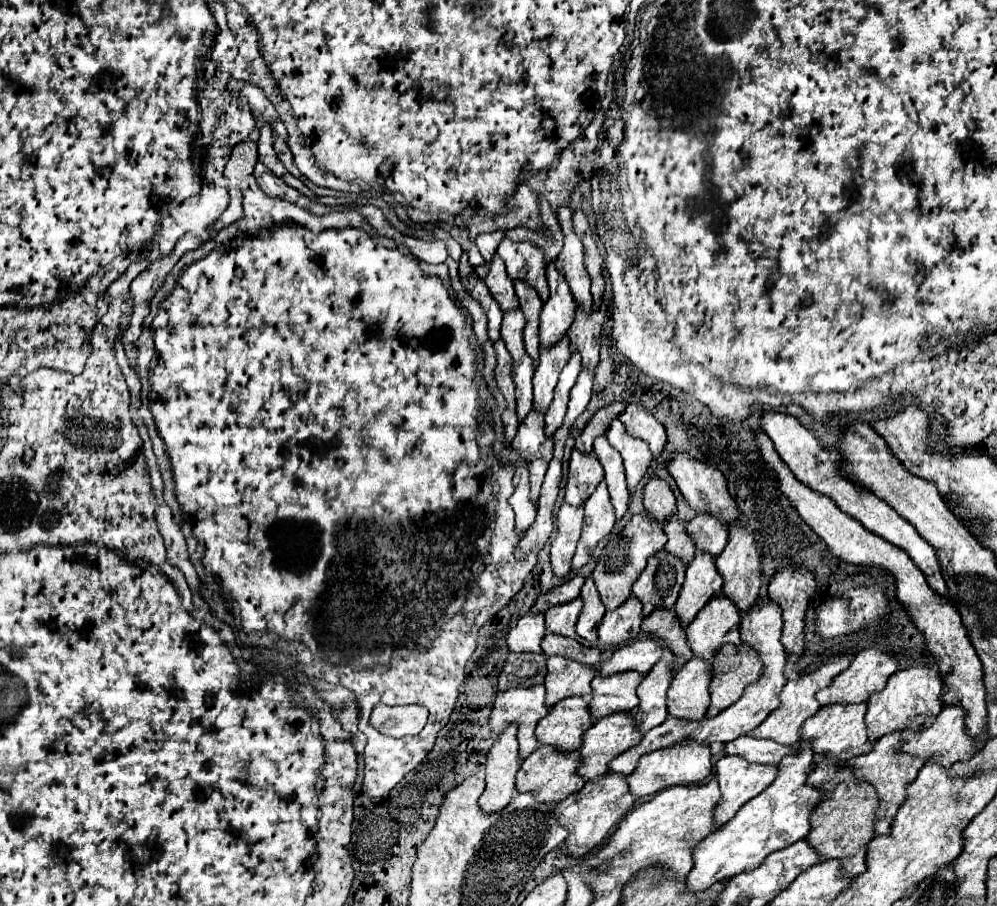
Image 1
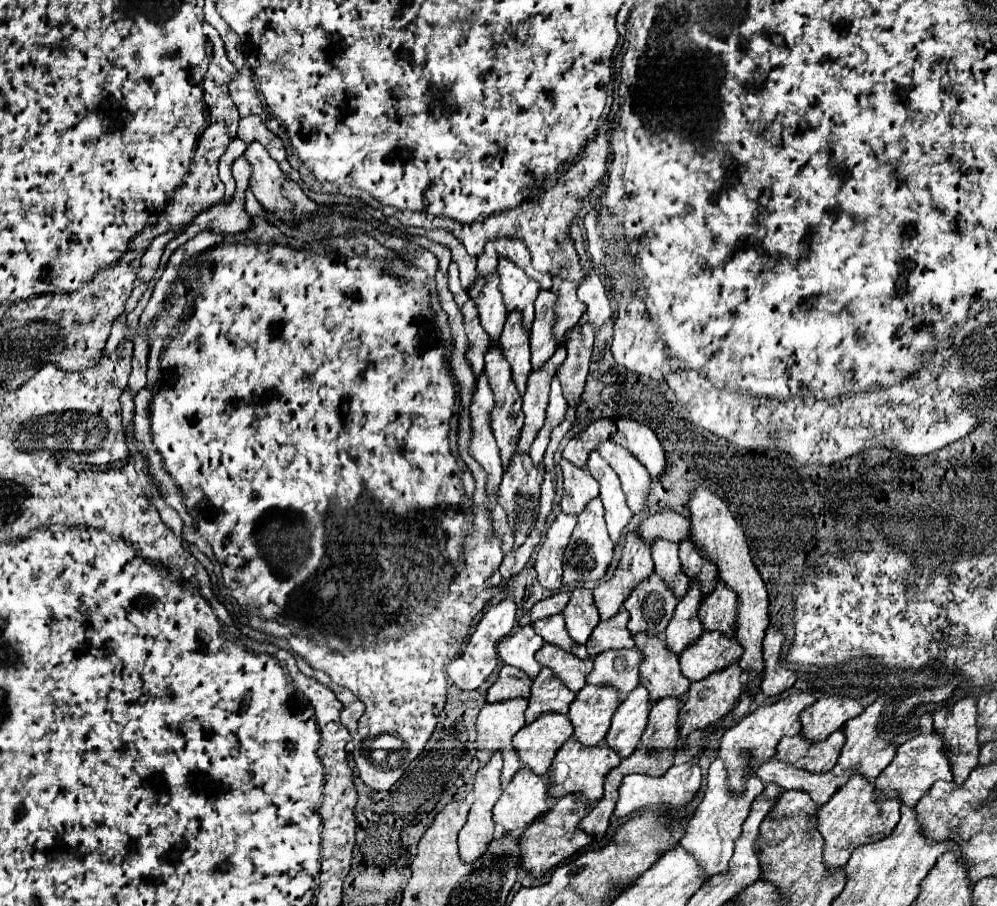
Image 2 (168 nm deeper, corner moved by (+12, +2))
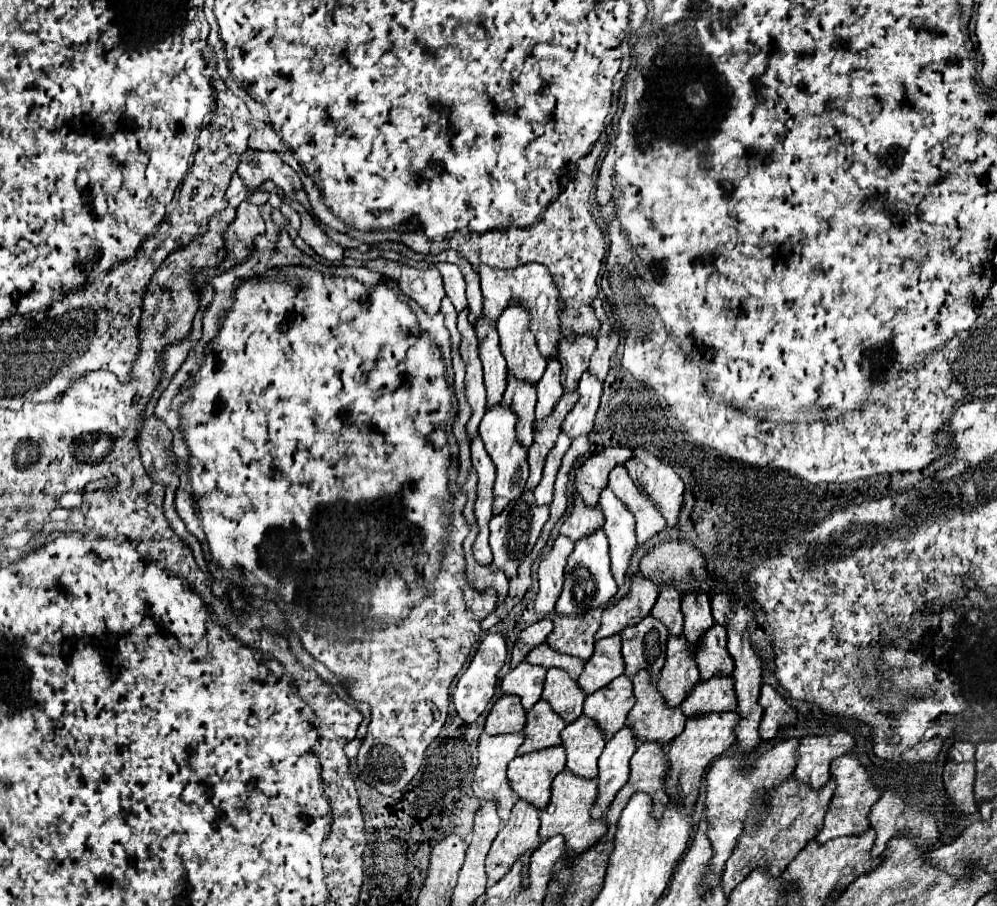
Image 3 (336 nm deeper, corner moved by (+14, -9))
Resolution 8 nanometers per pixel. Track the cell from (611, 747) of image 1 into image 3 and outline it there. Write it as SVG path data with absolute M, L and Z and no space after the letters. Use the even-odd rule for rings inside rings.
M569 769L561 771L551 785L551 801L541 809L539 835L543 839L557 833L565 835L569 857L589 849L607 833L607 823L603 819L593 819L589 815L589 809L593 809L595 801L597 801L597 779L585 779L585 777L573 775Z

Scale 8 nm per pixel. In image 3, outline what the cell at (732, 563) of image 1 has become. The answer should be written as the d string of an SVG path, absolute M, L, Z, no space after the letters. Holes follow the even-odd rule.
M713 625L705 635L701 635L697 647L695 647L695 659L699 665L701 679L709 679L713 675L729 675L733 671L733 659L727 651L727 637L725 627Z

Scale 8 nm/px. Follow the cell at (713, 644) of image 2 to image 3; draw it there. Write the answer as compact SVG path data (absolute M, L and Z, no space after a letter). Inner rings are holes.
M713 675L707 681L699 681L689 689L681 709L687 717L699 715L705 711L729 711L737 707L733 677L731 675Z

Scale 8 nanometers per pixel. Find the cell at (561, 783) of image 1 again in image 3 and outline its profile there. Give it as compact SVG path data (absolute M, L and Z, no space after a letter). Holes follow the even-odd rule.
M517 799L509 821L503 823L497 839L491 843L487 855L487 875L499 881L519 857L525 857L539 843L539 809L523 799Z

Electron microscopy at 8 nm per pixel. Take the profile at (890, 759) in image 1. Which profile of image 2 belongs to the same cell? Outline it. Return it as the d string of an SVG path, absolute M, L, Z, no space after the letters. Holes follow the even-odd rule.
M855 774L851 780L835 792L831 802L827 802L817 812L817 830L825 838L823 844L823 864L825 868L843 868L851 852L861 846L881 838L887 838L899 822L899 802L875 802L875 786L863 776Z

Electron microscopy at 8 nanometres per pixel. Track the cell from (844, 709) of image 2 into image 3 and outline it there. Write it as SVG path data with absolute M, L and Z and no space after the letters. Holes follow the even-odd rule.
M835 731L831 735L809 735L799 743L799 761L795 777L819 789L829 779L829 765L835 757L851 751L855 739L849 731Z

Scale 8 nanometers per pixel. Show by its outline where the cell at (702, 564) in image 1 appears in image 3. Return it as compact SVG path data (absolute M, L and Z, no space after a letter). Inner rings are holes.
M685 635L669 637L665 665L657 679L657 689L661 691L663 699L669 703L669 707L679 705L685 699L689 687L693 687L697 681L697 661L689 641Z

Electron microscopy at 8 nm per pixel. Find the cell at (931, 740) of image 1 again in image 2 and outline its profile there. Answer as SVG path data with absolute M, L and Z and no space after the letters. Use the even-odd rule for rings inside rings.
M937 732L931 734L919 734L897 748L897 754L889 768L879 776L875 782L875 790L879 800L901 800L907 806L915 806L917 800L931 788L937 780L951 780L951 766L947 756L943 754L943 744Z

